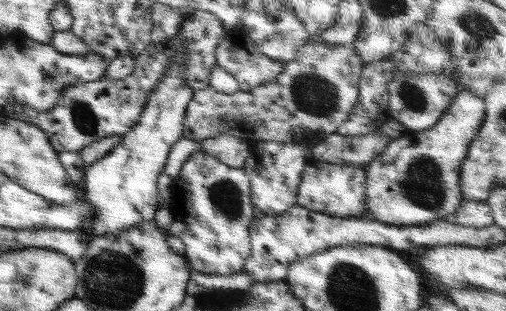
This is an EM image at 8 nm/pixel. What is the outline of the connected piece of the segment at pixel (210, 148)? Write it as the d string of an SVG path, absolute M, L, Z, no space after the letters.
M222 133L214 138L205 138L200 141L200 148L224 164L244 168L248 156L250 156L250 143L232 136L232 133Z

